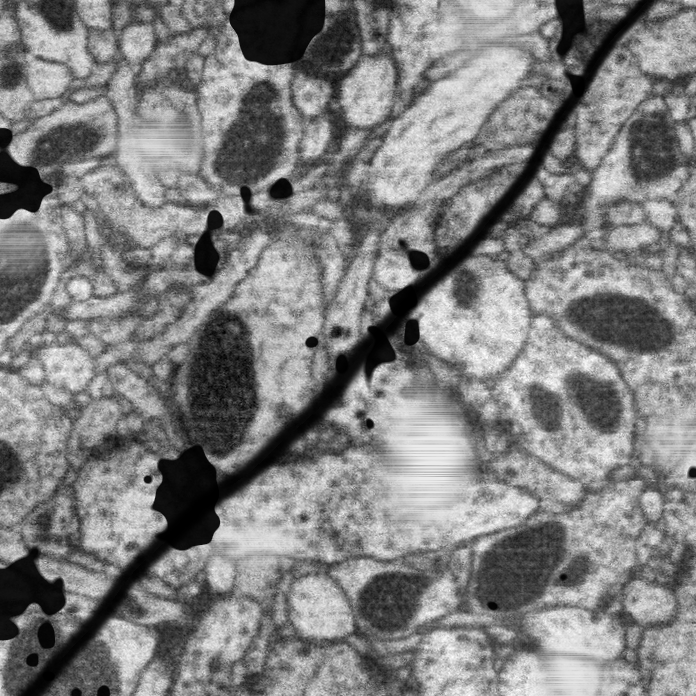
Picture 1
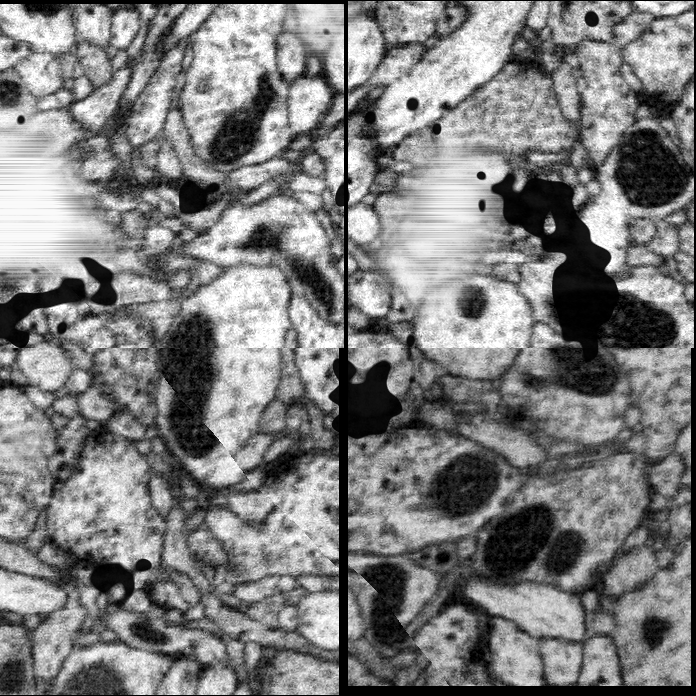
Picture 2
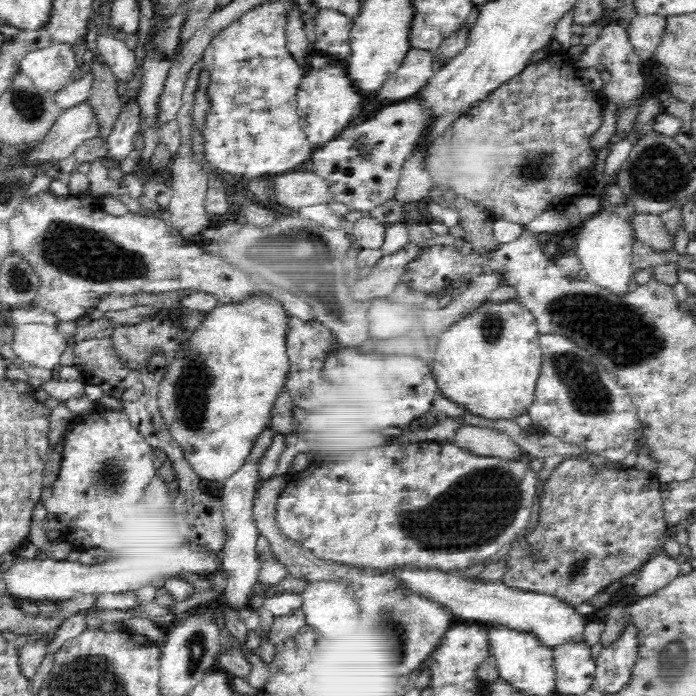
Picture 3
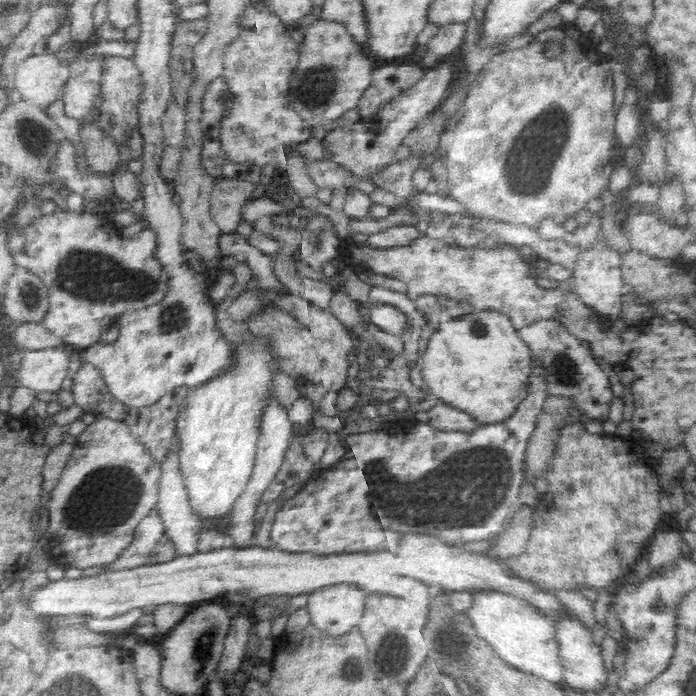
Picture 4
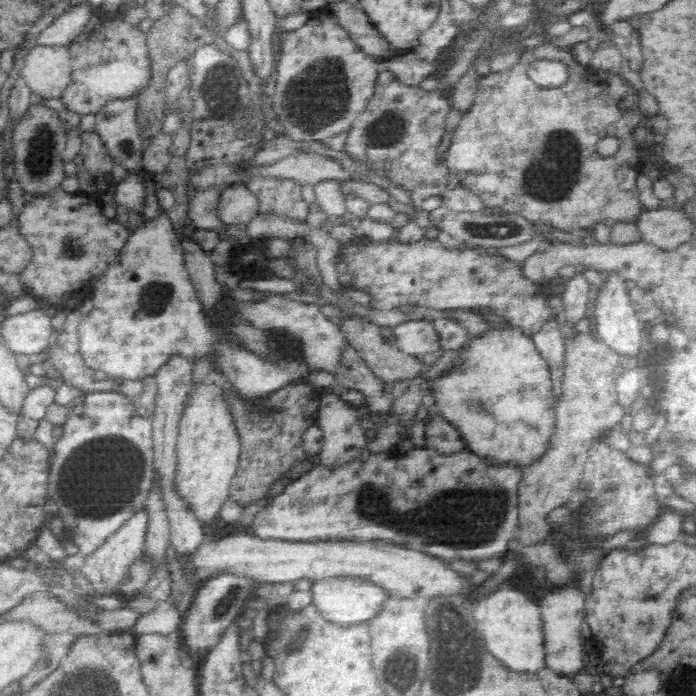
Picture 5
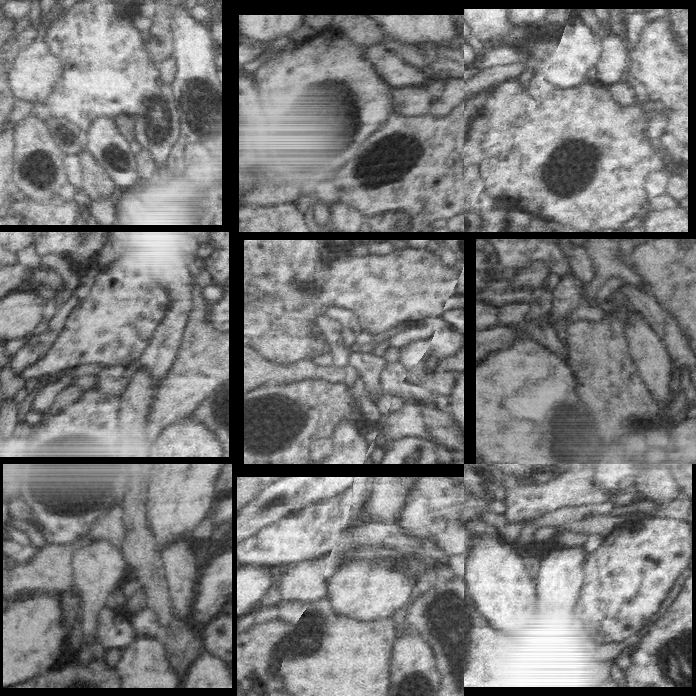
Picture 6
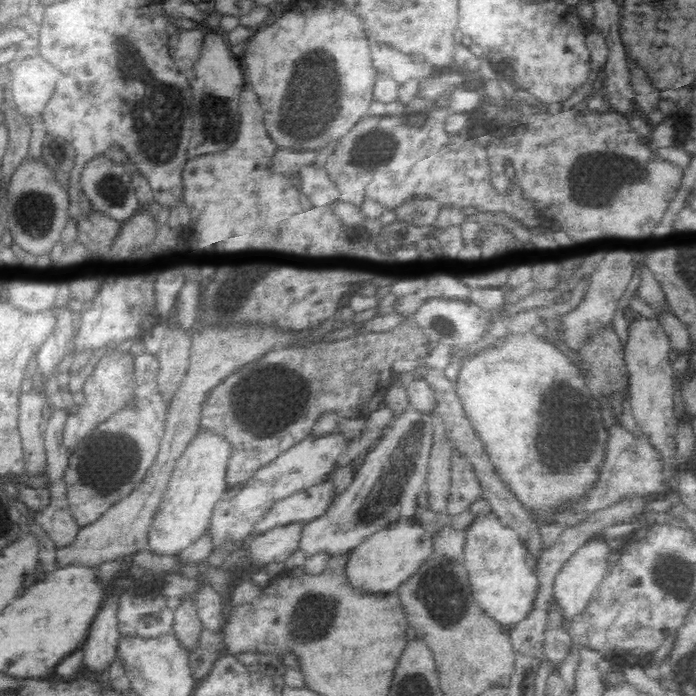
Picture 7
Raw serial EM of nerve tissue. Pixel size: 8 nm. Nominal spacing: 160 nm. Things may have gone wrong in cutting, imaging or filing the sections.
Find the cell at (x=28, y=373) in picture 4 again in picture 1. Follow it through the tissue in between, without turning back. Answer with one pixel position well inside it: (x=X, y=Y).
(x=71, y=367)

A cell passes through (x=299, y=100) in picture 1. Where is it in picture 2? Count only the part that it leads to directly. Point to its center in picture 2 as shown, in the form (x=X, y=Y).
(x=293, y=54)

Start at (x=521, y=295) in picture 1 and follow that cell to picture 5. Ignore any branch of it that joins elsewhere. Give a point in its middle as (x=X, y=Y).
(x=498, y=393)

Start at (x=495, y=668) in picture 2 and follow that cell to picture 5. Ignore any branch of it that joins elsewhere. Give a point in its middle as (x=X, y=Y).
(x=510, y=623)

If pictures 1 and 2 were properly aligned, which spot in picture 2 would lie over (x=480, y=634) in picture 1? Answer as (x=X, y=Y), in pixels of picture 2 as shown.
(x=474, y=617)

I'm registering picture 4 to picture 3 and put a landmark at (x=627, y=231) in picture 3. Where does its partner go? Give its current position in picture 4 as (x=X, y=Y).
(x=620, y=235)

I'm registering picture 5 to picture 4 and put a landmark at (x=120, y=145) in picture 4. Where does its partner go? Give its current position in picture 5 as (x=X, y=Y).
(x=120, y=131)

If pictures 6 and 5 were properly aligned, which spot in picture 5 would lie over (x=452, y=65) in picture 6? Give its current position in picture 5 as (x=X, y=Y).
(x=435, y=39)

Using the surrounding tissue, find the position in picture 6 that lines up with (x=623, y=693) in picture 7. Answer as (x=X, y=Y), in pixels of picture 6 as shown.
(x=606, y=676)

